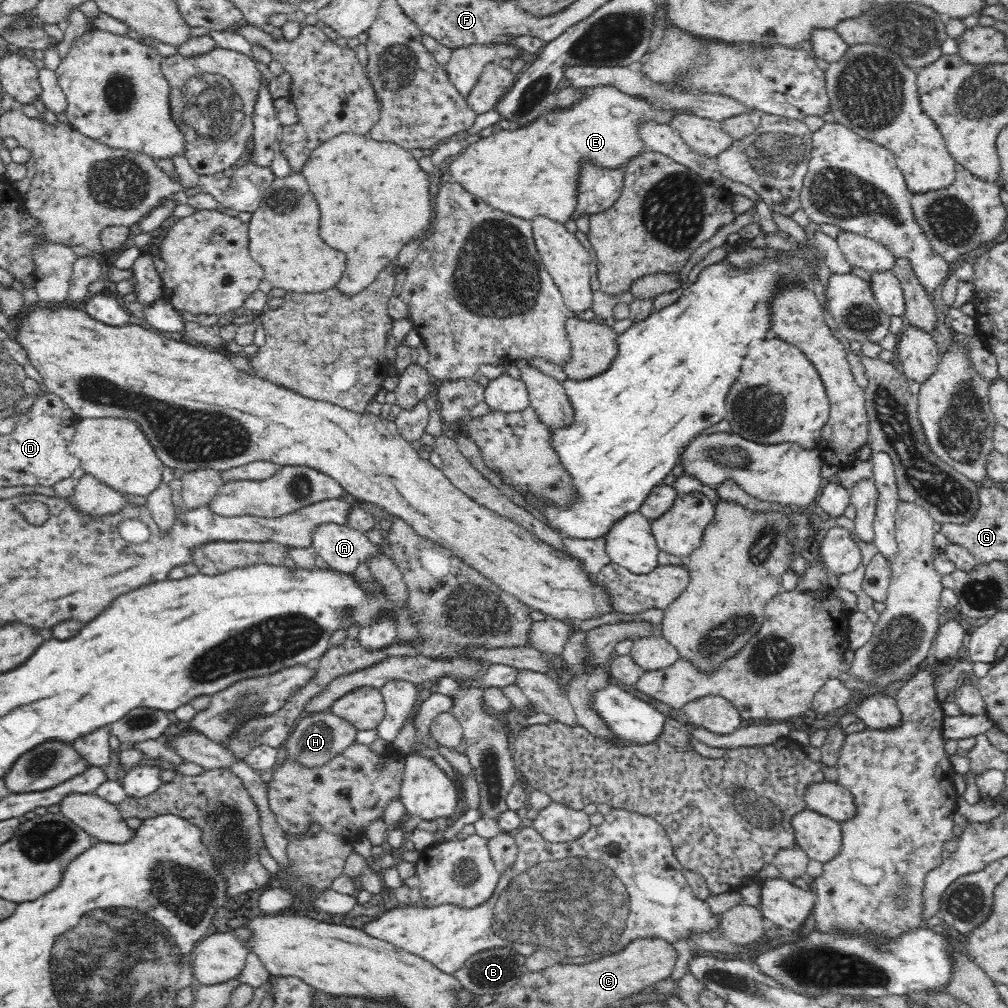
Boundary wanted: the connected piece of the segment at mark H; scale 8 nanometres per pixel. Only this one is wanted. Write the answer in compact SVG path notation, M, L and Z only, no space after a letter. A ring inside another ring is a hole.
M328 711L302 715L283 744L287 751L286 758L294 759L302 767L321 767L335 756L341 755L347 746L355 743L356 732L356 727L350 724L350 721L346 721Z

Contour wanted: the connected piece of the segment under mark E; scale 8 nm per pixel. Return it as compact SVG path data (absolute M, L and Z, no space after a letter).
M590 86L575 88L578 100L566 108L556 107L542 112L534 122L509 130L499 129L477 142L468 143L450 163L449 171L470 194L481 198L496 210L532 222L535 216L566 223L578 206L579 182L582 167L592 165L601 170L625 170L632 159L647 150L639 135L644 123L670 125L676 115L696 115L689 108L656 108L641 96L628 96L615 86Z

